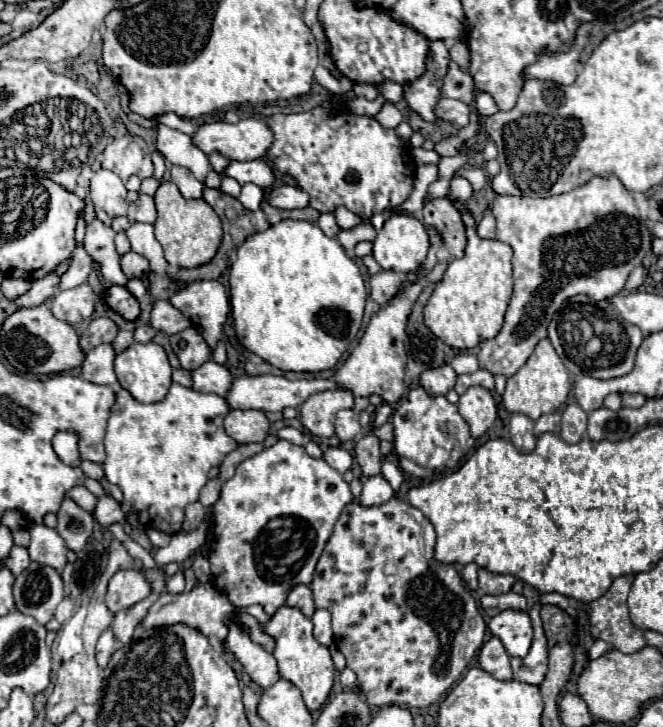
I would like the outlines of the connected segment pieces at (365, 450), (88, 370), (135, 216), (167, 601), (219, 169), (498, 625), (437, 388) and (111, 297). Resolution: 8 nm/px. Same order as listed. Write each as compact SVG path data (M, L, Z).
M367 434L355 444L355 460L361 466L361 472L365 476L375 476L381 472L381 458L383 454L379 452L379 438L373 434Z
M111 344L95 346L91 352L87 352L83 362L83 378L97 384L117 384L115 370L113 370L115 350Z
M139 194L137 202L133 202L129 206L129 216L131 222L147 222L147 224L155 224L157 220L157 208L155 208L155 200L153 196L147 194Z
M205 582L195 586L191 592L181 592L181 594L161 594L159 600L151 606L149 614L143 618L143 626L145 628L161 628L161 626L171 626L171 624L187 624L193 626L197 630L201 630L207 638L217 638L223 642L227 640L227 632L229 632L229 620L237 618L237 610L235 606L229 602L227 594L217 590L213 584Z
M211 152L211 154L209 154L209 162L211 162L213 170L215 170L217 174L221 174L221 176L223 176L225 168L229 166L229 158L225 158L225 156L219 154L219 152Z
M505 610L495 618L491 618L489 630L503 642L509 656L519 656L519 658L527 656L533 640L533 628L527 612Z
M439 366L437 370L427 370L421 374L419 384L425 388L431 396L445 396L455 386L455 370L451 366Z
M113 286L107 290L107 296L105 296L107 304L117 312L121 314L125 320L133 322L137 316L139 316L139 302L129 294L127 288L123 286Z

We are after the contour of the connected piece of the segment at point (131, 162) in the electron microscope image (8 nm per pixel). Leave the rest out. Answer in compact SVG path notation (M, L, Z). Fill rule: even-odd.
M127 134L117 138L103 152L103 168L115 172L123 182L127 182L133 174L139 178L151 178L153 162L149 146L139 136Z

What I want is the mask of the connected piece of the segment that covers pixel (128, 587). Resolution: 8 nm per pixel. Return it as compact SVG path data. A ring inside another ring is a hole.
M133 568L133 570L121 570L109 580L107 588L107 608L117 614L119 610L125 610L149 596L149 582L145 576Z

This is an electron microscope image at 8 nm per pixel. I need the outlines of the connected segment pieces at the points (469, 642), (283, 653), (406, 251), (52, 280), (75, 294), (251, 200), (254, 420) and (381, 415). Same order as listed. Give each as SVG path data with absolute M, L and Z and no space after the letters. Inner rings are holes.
M399 498L371 508L363 508L355 500L337 520L333 536L317 562L313 582L309 584L315 606L331 612L335 646L343 652L347 668L357 674L361 694L371 706L431 706L457 682L485 640L487 624L477 610L477 602L457 570L433 558L433 540L427 536L429 528L431 522L425 520L417 508ZM385 564L395 564L397 572L387 574Z
M281 606L271 616L271 620L263 624L263 632L275 638L273 656L279 664L281 678L293 682L303 692L307 710L319 710L325 704L325 700L333 688L335 666L333 666L329 650L313 638L311 630L313 630L311 620L307 616L303 616L297 608L291 608L291 606Z
M395 214L385 222L373 242L373 258L383 270L407 274L423 264L429 246L429 234L417 218Z
M47 274L45 278L33 280L31 282L31 290L21 294L15 302L19 308L29 308L29 306L39 306L43 302L47 302L53 294L55 294L55 286L59 282L57 274Z
M83 282L81 286L75 286L71 290L57 292L49 300L49 306L59 320L77 324L77 322L87 320L93 314L93 300L95 300L95 294L93 294L91 286L87 282Z
M243 184L243 190L241 190L241 196L239 196L239 202L247 208L247 210L259 210L261 202L263 202L263 190L255 184Z
M231 410L225 416L225 432L239 444L265 442L269 428L271 424L261 410Z
M383 404L381 408L377 408L375 420L373 420L373 428L381 428L381 426L391 418L391 414L393 414L393 410L391 410L389 404Z

